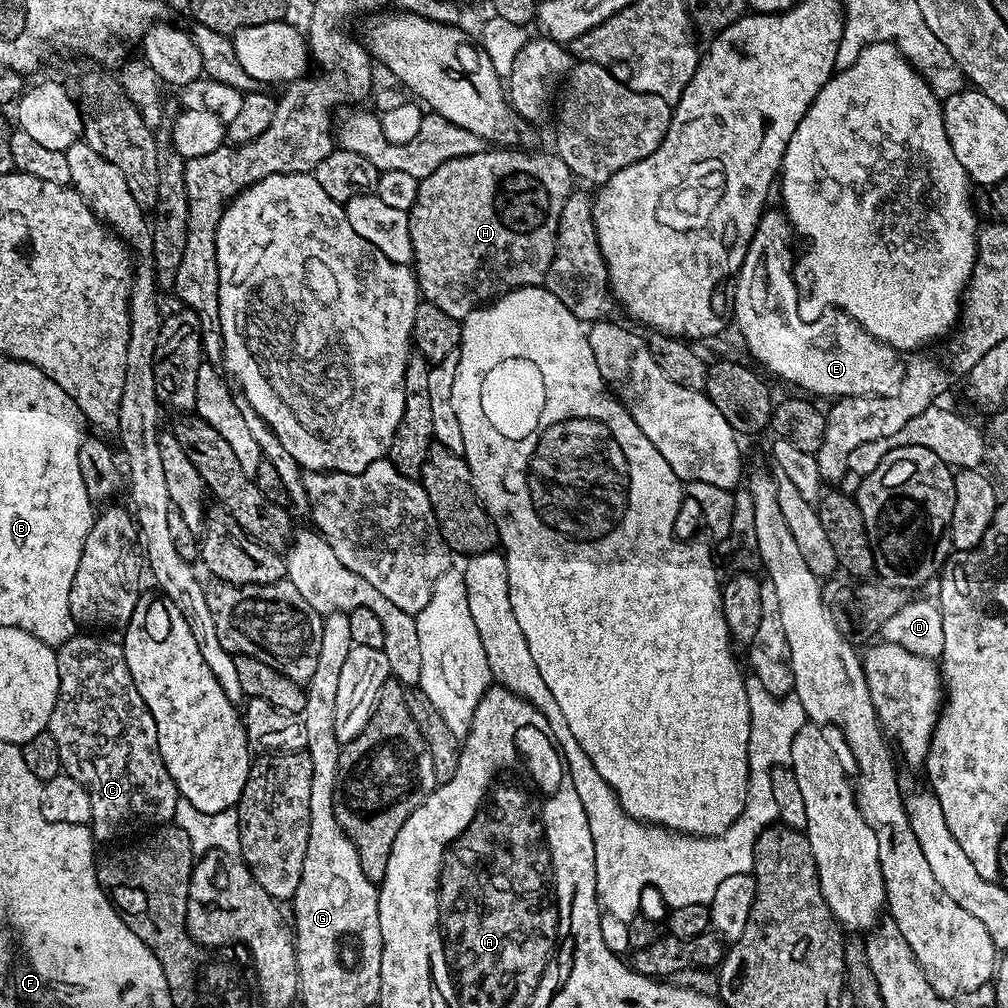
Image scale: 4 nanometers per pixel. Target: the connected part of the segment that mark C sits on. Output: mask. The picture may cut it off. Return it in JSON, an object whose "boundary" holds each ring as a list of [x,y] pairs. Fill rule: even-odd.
{"boundary":[[[77,634],[71,636],[65,644],[60,645],[56,649],[56,657],[58,658],[58,698],[54,706],[54,714],[50,714],[50,722],[46,731],[51,734],[58,744],[58,752],[61,755],[61,766],[63,771],[70,778],[74,778],[78,782],[82,782],[84,789],[90,794],[90,806],[92,807],[92,835],[97,841],[112,840],[108,842],[116,842],[119,836],[124,836],[127,832],[136,832],[139,828],[148,830],[156,826],[163,826],[173,819],[176,815],[176,801],[178,793],[174,778],[170,778],[170,774],[164,765],[164,759],[160,757],[158,750],[158,730],[154,718],[150,714],[150,710],[146,706],[146,702],[142,702],[142,694],[138,694],[138,686],[134,686],[134,678],[130,674],[130,666],[126,666],[126,654],[124,653],[123,643],[107,640],[104,634]]]}

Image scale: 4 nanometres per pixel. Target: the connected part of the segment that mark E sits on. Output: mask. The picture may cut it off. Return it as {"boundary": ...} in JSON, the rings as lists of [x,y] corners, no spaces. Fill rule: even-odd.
{"boundary":[[[765,211],[746,250],[740,275],[734,281],[734,324],[740,327],[749,354],[761,369],[769,368],[774,375],[797,384],[804,391],[801,393],[813,397],[894,395],[902,386],[906,367],[901,353],[875,340],[845,312],[829,311],[828,320],[816,320],[813,324],[800,317],[798,289],[792,277],[792,240],[792,226],[783,211]]]}

